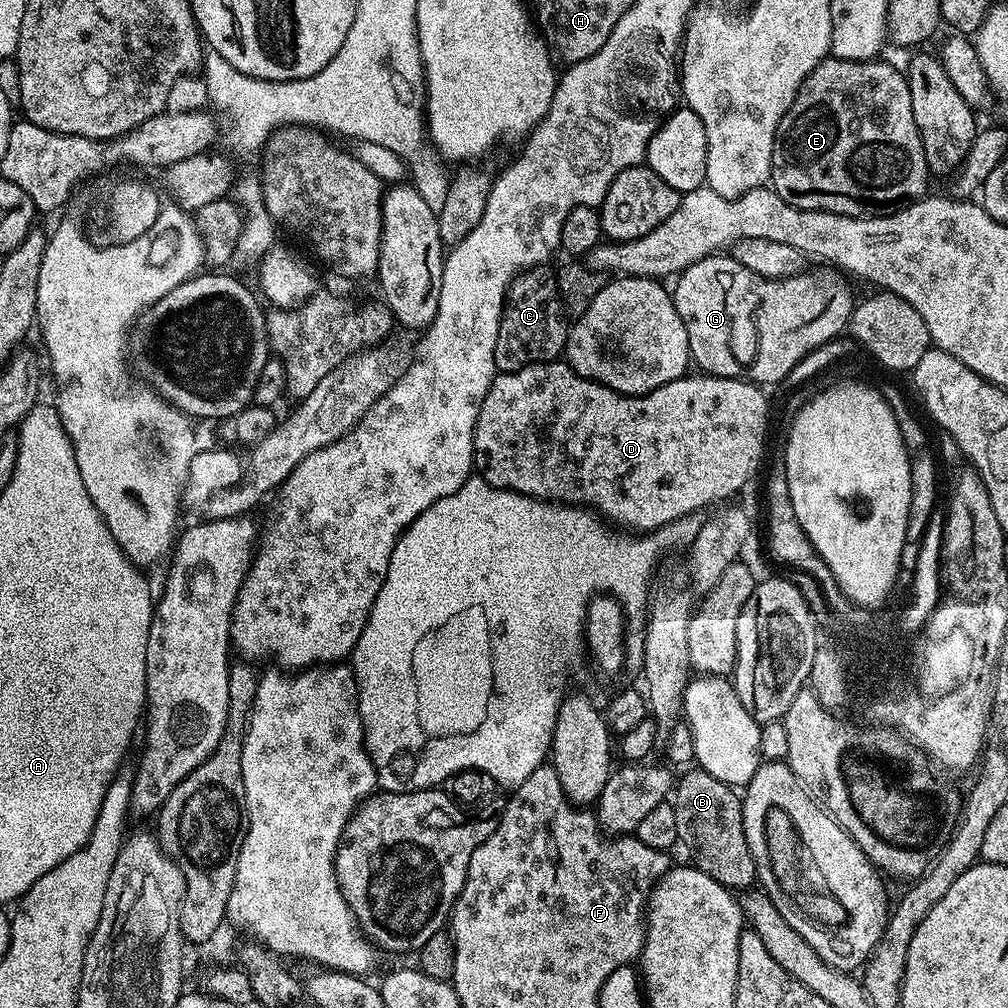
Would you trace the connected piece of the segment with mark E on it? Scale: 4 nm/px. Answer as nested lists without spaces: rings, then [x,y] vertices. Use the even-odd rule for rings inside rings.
[[[825,58],[802,82],[790,110],[776,127],[770,187],[790,206],[843,216],[888,216],[929,195],[926,150],[914,122],[908,77],[884,58]]]

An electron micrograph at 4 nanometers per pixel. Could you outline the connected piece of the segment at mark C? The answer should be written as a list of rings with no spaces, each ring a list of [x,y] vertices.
[[[537,266],[512,279],[512,285],[504,296],[498,342],[494,346],[497,373],[517,372],[531,364],[547,364],[555,361],[559,352],[561,355],[565,351],[570,324],[560,301],[555,275],[548,270]]]

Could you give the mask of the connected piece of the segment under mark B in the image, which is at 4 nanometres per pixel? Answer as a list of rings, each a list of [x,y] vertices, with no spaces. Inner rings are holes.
[[[696,766],[679,777],[674,789],[674,807],[678,818],[679,843],[692,851],[695,867],[701,868],[723,888],[748,890],[757,883],[754,849],[746,846],[746,830],[742,826],[744,805],[737,789],[714,778]]]

